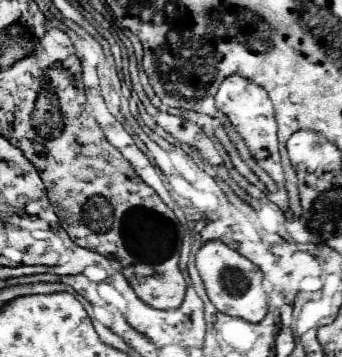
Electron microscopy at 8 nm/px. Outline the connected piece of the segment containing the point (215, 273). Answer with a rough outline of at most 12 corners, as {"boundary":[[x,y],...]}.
{"boundary":[[219,241],[195,255],[211,303],[261,323],[263,273]]}

